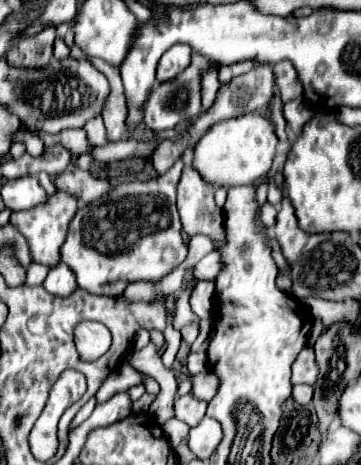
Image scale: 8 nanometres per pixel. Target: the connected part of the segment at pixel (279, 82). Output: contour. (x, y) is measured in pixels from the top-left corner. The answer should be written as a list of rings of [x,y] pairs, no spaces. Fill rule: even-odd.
[[[290,61],[276,63],[272,69],[276,73],[276,89],[278,89],[284,103],[290,101],[290,99],[302,97],[302,83],[296,77],[296,69]]]

